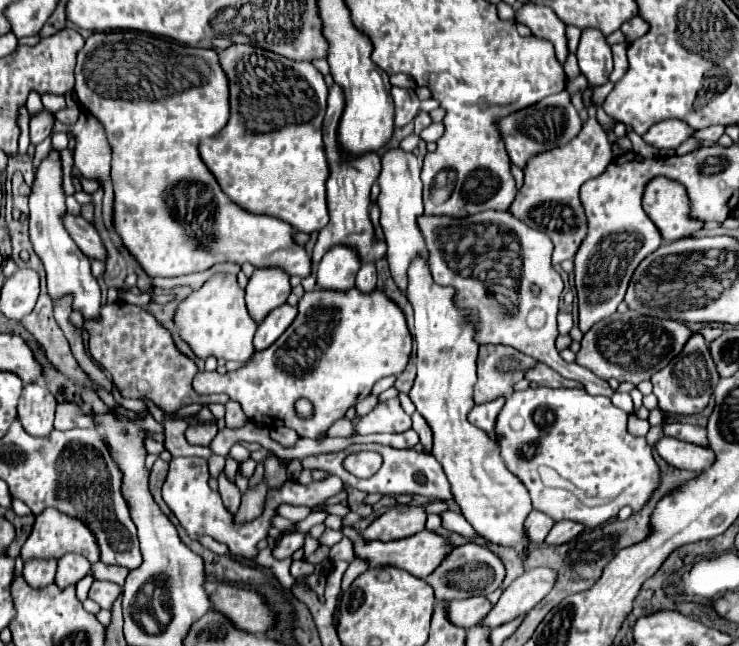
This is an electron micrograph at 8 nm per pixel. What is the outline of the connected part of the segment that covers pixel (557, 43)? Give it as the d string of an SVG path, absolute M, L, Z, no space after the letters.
M524 4L516 12L516 24L524 24L532 30L534 36L544 38L554 44L558 62L564 66L568 58L568 40L566 38L566 24L548 8L536 4Z

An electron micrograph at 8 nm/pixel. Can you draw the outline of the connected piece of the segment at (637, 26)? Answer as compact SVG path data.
M636 16L636 18L630 18L628 22L624 22L622 24L622 32L626 36L626 40L628 43L632 43L635 39L642 37L646 32L648 32L648 24L640 18L640 16Z

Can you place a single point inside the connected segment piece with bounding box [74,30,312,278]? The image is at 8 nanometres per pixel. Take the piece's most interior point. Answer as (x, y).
(169, 211)

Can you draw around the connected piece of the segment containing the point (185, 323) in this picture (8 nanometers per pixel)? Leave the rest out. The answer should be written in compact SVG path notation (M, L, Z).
M212 276L200 290L194 290L184 302L180 302L174 320L180 326L180 336L200 358L216 356L234 362L246 362L254 352L252 338L256 324L246 310L244 290L238 288L236 276Z

